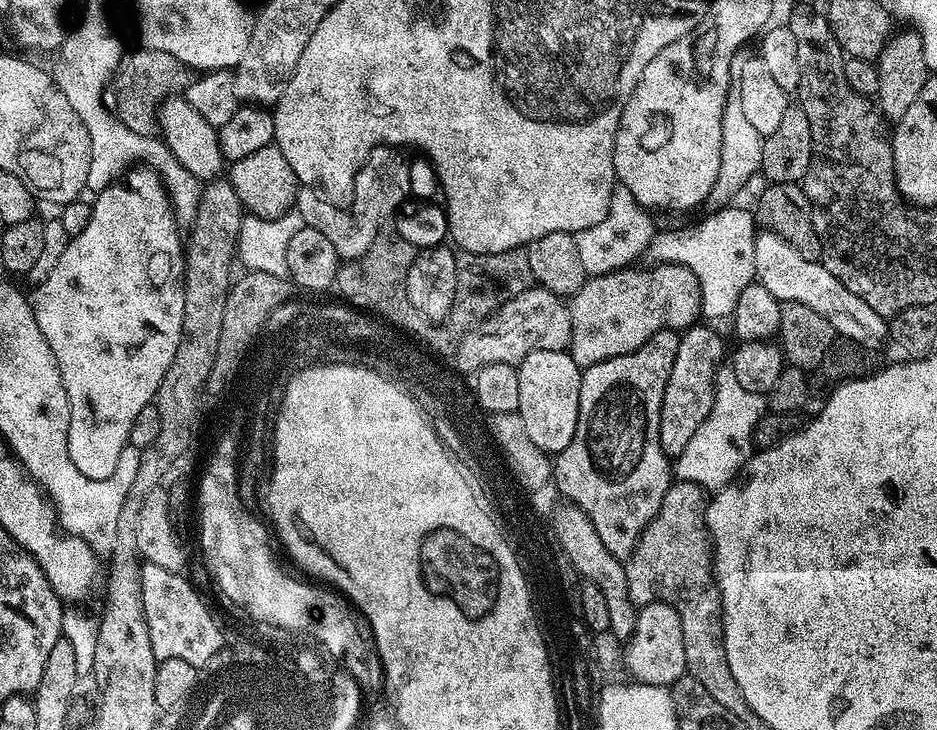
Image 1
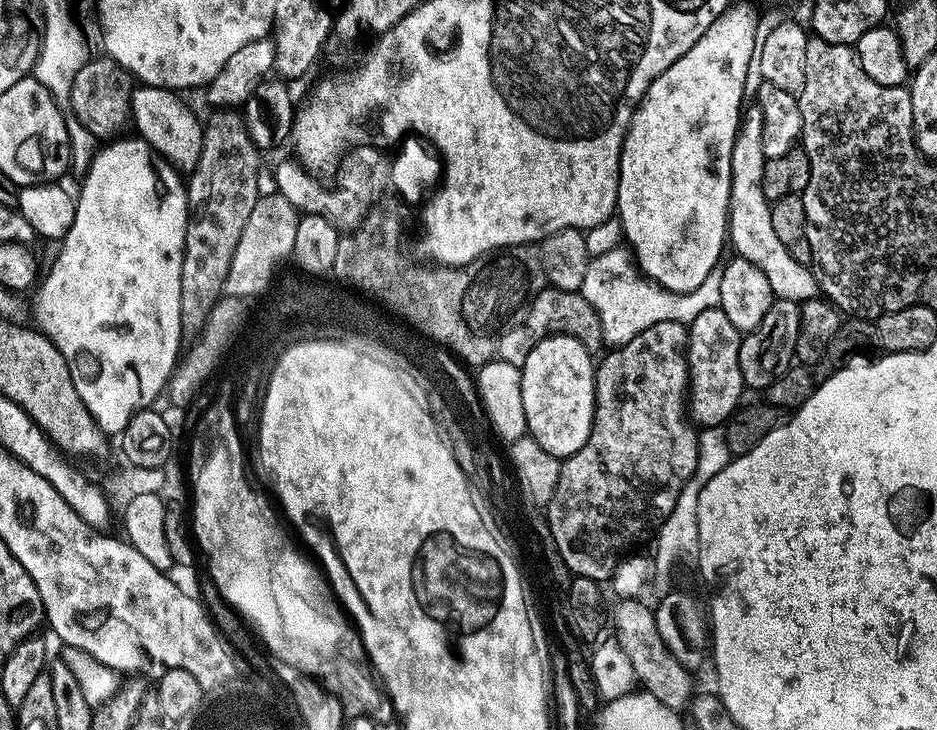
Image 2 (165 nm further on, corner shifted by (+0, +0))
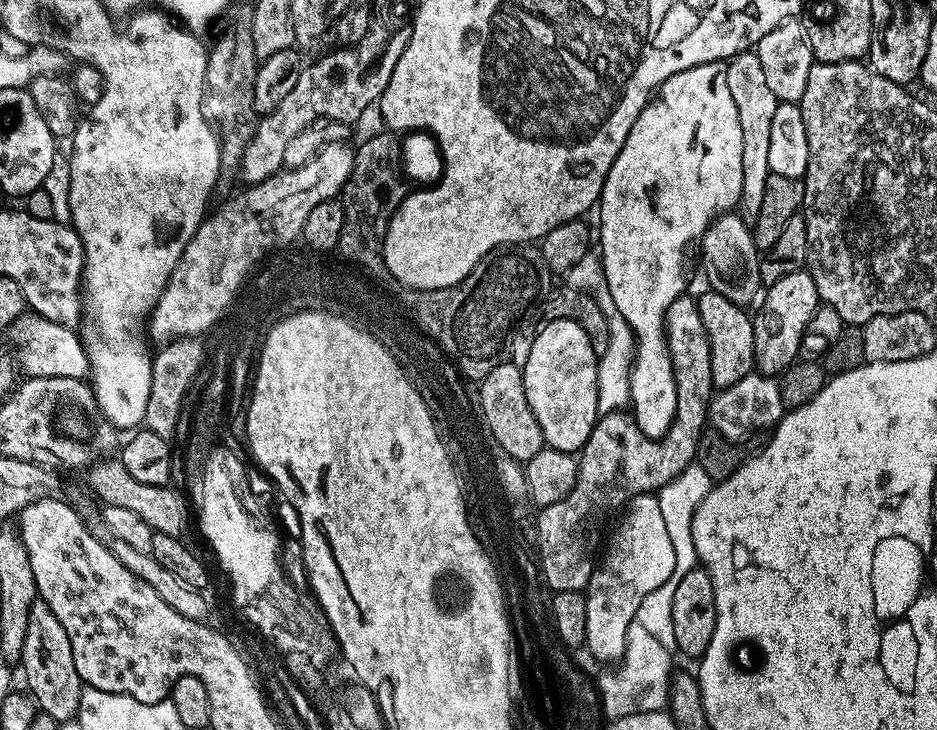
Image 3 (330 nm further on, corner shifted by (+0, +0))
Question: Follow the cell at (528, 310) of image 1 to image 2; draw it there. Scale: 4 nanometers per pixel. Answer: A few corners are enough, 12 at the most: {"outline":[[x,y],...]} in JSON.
{"outline":[[545,286],[528,320],[498,340],[499,359],[523,368],[547,336],[572,336],[593,354],[602,322],[581,291]]}

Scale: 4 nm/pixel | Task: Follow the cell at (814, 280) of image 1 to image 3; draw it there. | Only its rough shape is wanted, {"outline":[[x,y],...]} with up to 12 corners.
{"outline":[[755,51],[727,61],[742,125],[742,194],[752,222],[766,194],[778,101]]}

